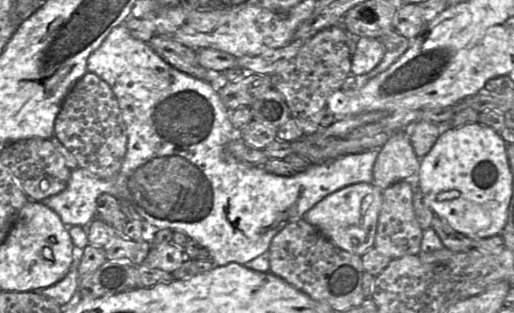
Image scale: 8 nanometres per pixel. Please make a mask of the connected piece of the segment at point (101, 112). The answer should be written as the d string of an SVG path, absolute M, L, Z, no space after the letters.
M125 24L116 26L103 41L101 46L88 57L87 70L66 95L54 123L55 137L74 155L78 168L71 170L67 187L56 195L43 199L44 205L57 213L67 227L86 227L97 217L97 198L108 193L117 199L127 200L136 212L150 224L159 229L168 228L185 233L196 240L210 252L210 259L215 266L223 266L232 262L245 264L268 251L272 238L285 225L296 221L329 194L346 186L358 183L373 183L373 167L379 150L370 150L358 154L349 154L321 164L311 164L305 171L290 177L279 176L265 171L262 166L246 165L235 160L227 160L224 148L228 142L239 137L239 130L231 122L231 111L222 102L219 91L211 83L194 78L171 66L161 58L149 45L130 34Z

